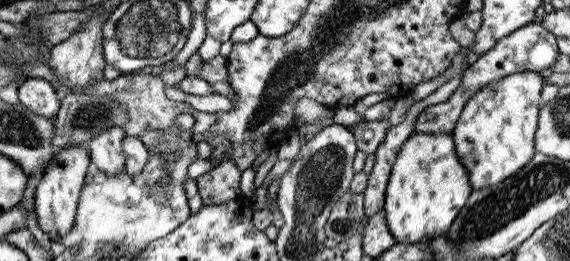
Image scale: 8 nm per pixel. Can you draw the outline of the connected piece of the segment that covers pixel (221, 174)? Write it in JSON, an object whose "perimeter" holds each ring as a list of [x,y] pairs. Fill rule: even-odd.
{"perimeter":[[[225,160],[225,163],[220,163],[209,173],[199,176],[197,183],[202,205],[217,205],[240,196],[239,182],[242,171],[235,164],[235,160]]]}

